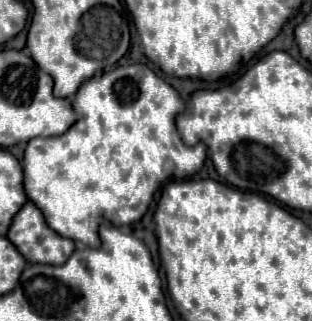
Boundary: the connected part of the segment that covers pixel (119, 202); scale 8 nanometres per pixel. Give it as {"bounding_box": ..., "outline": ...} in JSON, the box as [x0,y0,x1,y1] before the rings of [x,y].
{"bounding_box":[23,64,207,248],"outline":[[[145,64],[115,66],[101,78],[83,82],[73,98],[73,110],[79,114],[79,120],[61,136],[29,140],[23,160],[23,188],[27,198],[45,214],[49,226],[65,238],[91,248],[99,246],[99,226],[105,220],[115,226],[139,222],[159,188],[173,182],[175,174],[179,180],[193,176],[205,164],[207,146],[197,144],[189,148],[177,136],[175,118],[187,110],[187,104],[173,86]]]}

